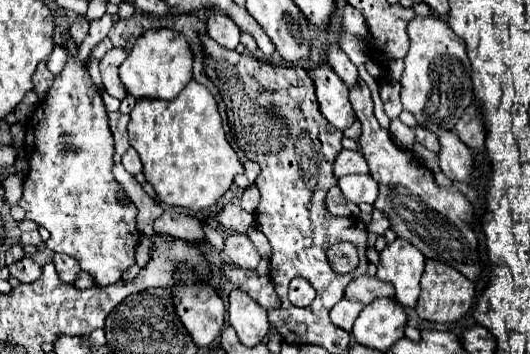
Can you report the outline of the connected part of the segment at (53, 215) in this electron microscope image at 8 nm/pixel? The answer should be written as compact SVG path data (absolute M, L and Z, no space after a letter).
M67 33L61 35L63 45L69 51L65 69L55 77L51 89L45 93L43 101L35 109L29 125L27 125L27 161L29 171L23 181L23 197L19 205L27 211L25 219L35 221L37 225L45 227L51 237L47 241L49 249L55 253L67 253L73 257L83 271L95 275L95 283L99 287L117 283L121 273L129 269L135 259L135 247L141 239L137 231L135 217L137 207L133 203L125 203L123 199L127 193L123 191L121 183L113 177L113 135L109 129L109 117L105 111L105 103L101 99L99 87L91 81L89 71L83 61L77 57L77 43Z

